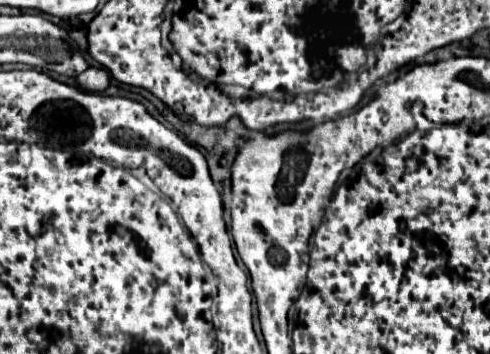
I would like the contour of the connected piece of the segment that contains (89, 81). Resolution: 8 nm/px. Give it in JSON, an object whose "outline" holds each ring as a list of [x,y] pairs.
{"outline":[[[90,67],[78,75],[78,83],[88,91],[101,93],[110,85],[110,75],[103,67]]]}

